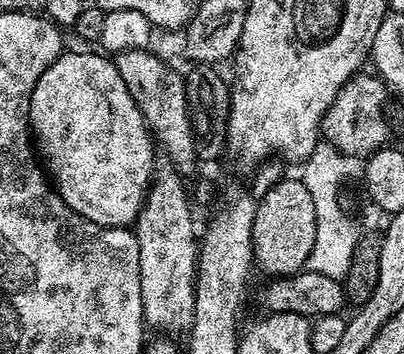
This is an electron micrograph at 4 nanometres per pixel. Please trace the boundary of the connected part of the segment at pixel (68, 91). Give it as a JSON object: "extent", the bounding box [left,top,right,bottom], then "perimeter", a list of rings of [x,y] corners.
{"extent":[28,51,158,229],"perimeter":[[[71,51],[61,53],[60,58],[42,73],[30,95],[28,124],[31,136],[34,138],[35,148],[46,166],[46,173],[51,184],[66,204],[70,206],[72,212],[79,217],[85,217],[90,223],[98,223],[104,229],[127,229],[135,226],[140,208],[148,200],[148,190],[158,168],[158,162],[156,162],[157,146],[154,144],[154,137],[149,130],[147,121],[141,115],[139,107],[134,103],[122,75],[118,75],[115,64],[107,56],[101,55],[99,52],[96,53],[71,53]]]}

